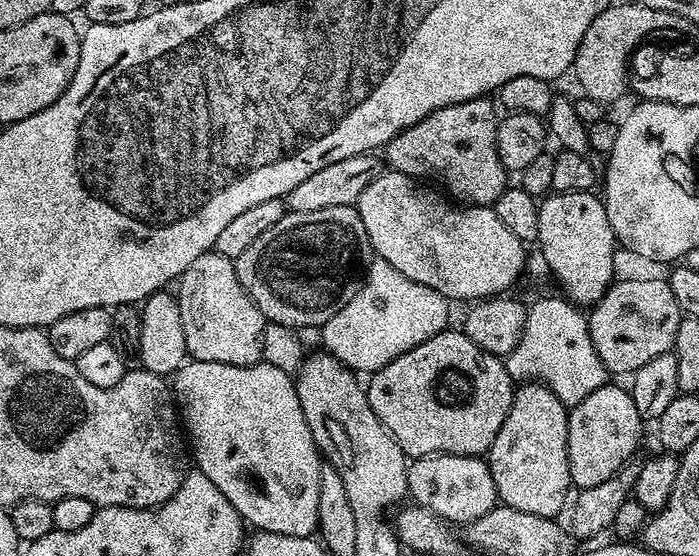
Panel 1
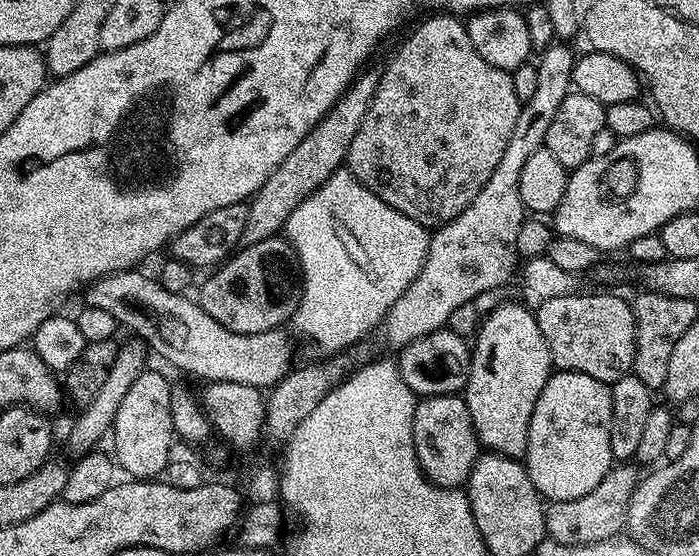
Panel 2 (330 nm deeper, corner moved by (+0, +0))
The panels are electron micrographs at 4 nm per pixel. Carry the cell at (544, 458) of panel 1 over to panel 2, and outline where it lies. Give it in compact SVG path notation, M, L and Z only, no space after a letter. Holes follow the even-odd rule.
M512 303L500 304L489 316L481 319L474 343L471 345L472 365L462 395L470 410L470 422L474 422L481 449L496 452L500 456L520 458L526 450L534 402L538 402L538 394L542 394L542 386L546 386L554 371L554 365L550 350L546 346L546 338L542 338L542 330L538 330L533 309Z

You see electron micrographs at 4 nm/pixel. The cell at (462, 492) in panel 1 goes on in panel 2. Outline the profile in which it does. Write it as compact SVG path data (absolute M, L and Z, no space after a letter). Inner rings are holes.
M463 395L426 396L417 403L412 423L416 461L424 475L439 488L460 488L482 455L480 440L470 422L470 410Z

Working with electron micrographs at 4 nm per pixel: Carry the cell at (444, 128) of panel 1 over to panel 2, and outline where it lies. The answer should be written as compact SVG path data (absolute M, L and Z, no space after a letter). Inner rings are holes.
M432 14L429 16L432 17L422 21L405 38L404 45L393 54L392 61L382 68L377 89L374 90L373 98L369 102L369 109L366 110L365 117L362 118L358 134L350 143L346 168L347 171L354 174L354 178L359 184L366 186L374 194L378 194L378 198L382 198L382 202L386 202L394 210L406 214L406 218L414 218L414 222L418 222L423 228L435 230L448 224L454 218L458 218L458 214L462 214L462 210L466 210L466 206L470 206L470 202L474 202L474 198L478 198L478 190L482 190L482 186L486 186L490 174L494 174L494 166L498 166L498 161L502 159L502 154L506 151L506 145L510 143L510 134L514 134L514 122L518 122L522 101L518 98L518 94L514 94L512 73L498 70L498 66L490 66L490 62L486 62L486 58L482 58L482 54L478 54L478 50L474 50L474 42L470 42L470 34L465 21L459 15Z

